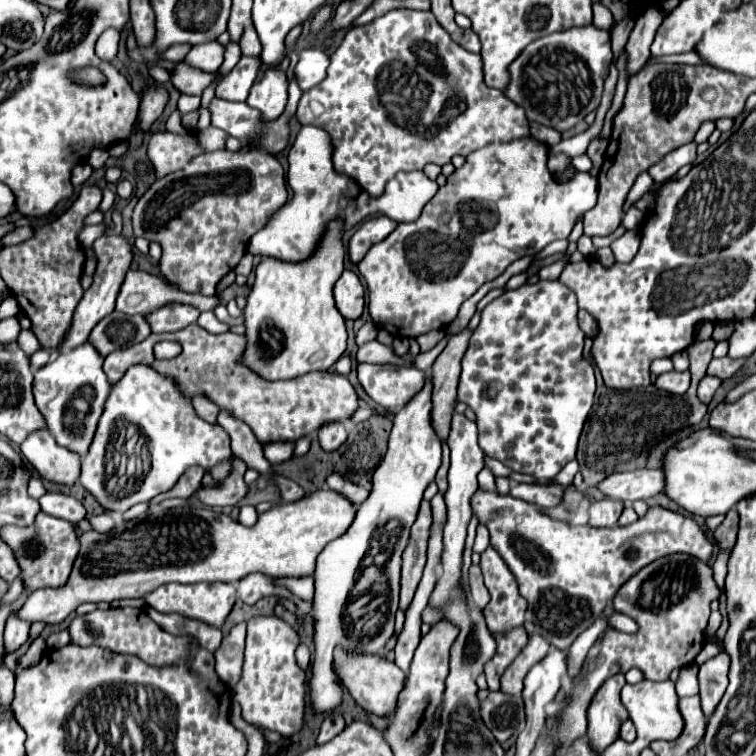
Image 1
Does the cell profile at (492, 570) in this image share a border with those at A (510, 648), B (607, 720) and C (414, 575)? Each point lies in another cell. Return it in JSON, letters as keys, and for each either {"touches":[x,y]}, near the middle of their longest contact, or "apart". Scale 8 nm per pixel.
{"A":{"touches":[509,630]},"B":"apart","C":"apart"}

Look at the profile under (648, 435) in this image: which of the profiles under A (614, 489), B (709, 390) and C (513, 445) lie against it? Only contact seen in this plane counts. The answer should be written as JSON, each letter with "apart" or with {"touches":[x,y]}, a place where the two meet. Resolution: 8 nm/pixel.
{"A":{"touches":[619,472]},"B":{"touches":[696,393]},"C":{"touches":[584,425]}}

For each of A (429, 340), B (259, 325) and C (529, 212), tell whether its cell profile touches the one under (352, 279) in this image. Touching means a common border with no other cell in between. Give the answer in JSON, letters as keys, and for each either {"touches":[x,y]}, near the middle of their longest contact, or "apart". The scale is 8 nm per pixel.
{"A":"apart","B":{"touches":[334,299]},"C":{"touches":[363,283]}}

